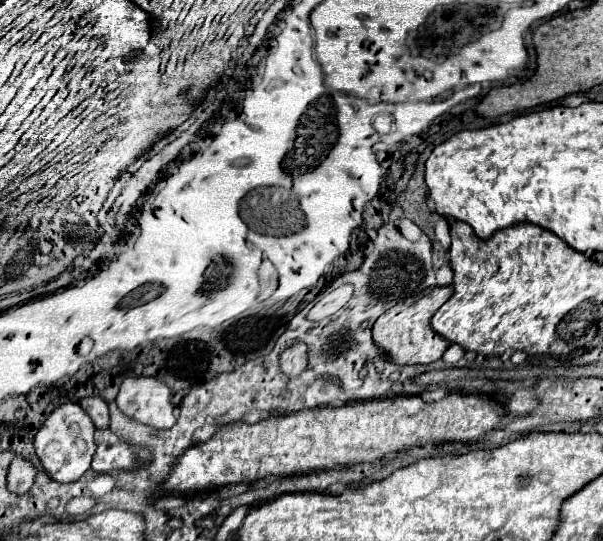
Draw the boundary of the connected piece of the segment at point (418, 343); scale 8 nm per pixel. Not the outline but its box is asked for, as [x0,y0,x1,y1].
[373,288,453,364]

